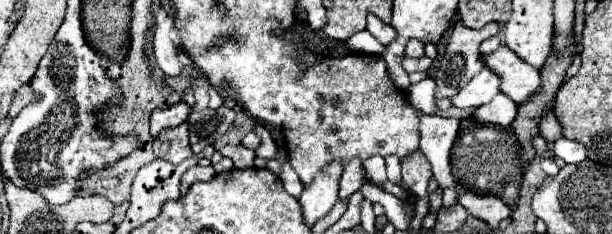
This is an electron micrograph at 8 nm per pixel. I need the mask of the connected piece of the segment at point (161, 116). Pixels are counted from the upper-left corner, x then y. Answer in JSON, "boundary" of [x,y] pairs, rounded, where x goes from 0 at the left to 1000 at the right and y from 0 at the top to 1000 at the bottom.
{"boundary":[[[301,432],[288,440],[288,449],[281,449],[281,457],[271,457],[271,466],[255,466],[255,474],[248,483],[248,509],[245,509],[248,585],[255,585],[255,577],[258,577],[265,551],[271,551],[271,543],[288,543],[288,534],[301,526],[301,517],[307,509],[310,474],[314,474],[310,449],[301,440]]]}

